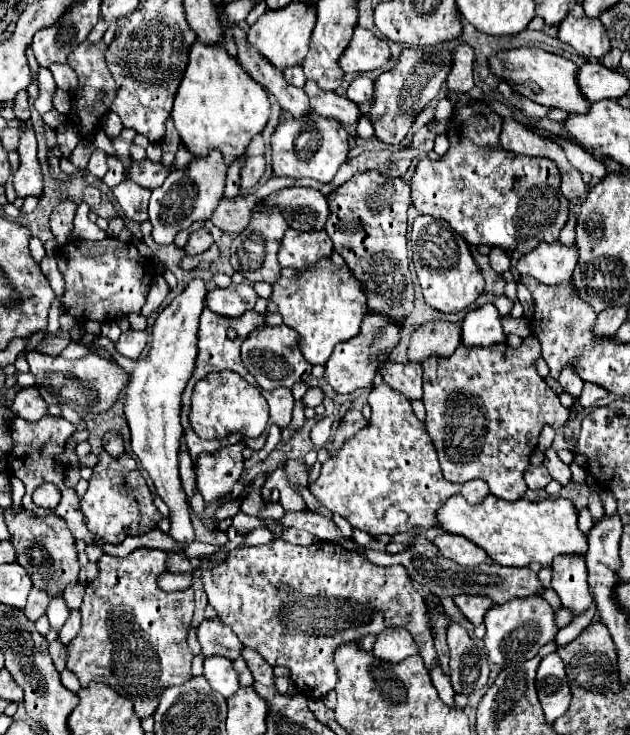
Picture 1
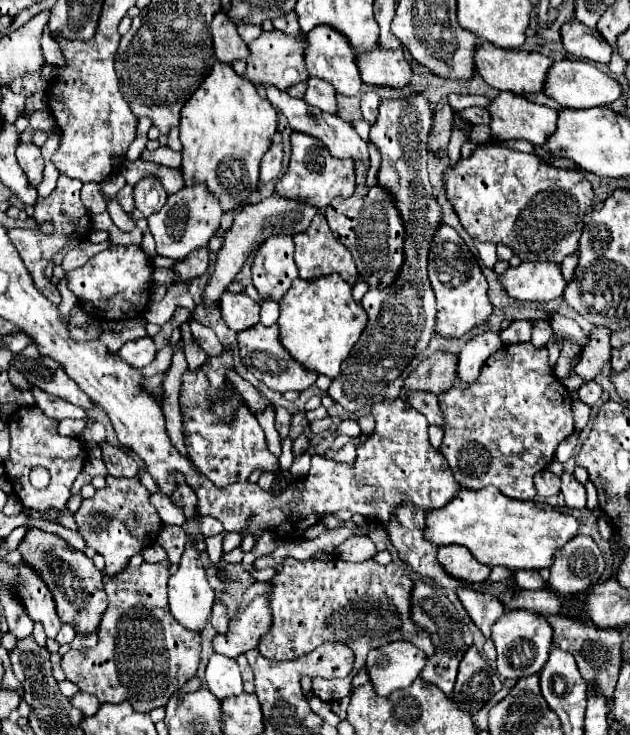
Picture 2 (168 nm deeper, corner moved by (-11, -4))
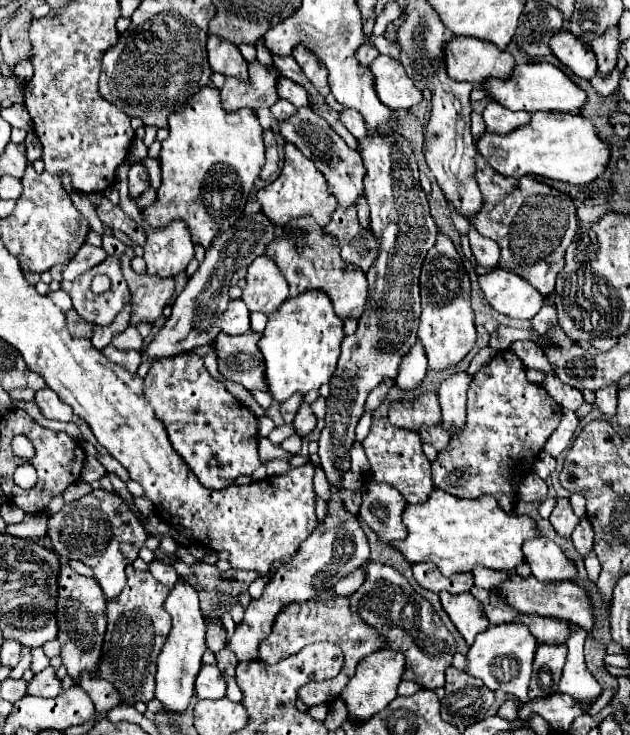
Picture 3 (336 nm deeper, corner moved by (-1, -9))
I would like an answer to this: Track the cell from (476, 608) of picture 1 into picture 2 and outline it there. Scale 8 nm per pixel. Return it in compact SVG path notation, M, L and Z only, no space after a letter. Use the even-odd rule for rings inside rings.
M460 590L456 592L460 602L464 604L468 616L472 618L472 622L482 630L482 634L486 638L490 638L490 628L492 624L504 614L504 604L490 596L490 594L482 594L482 592L476 592L476 590Z

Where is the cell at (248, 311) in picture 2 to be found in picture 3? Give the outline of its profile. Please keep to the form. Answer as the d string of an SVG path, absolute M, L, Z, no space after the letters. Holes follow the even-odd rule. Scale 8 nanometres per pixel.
M242 299L228 303L228 309L222 315L222 331L230 335L250 331L250 311L246 311L246 303L242 303Z

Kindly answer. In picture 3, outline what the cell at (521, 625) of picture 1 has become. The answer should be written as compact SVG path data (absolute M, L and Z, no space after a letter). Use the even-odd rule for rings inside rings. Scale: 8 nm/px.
M502 623L490 625L486 631L478 633L470 651L466 653L466 673L474 675L484 681L490 691L504 691L514 695L520 701L530 701L528 697L528 683L532 675L532 661L538 641L530 635L530 631L522 623Z

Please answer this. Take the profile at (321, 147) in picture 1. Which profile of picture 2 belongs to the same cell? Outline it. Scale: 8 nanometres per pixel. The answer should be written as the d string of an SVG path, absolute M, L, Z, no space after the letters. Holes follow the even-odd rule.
M292 132L290 144L292 144L292 156L290 156L288 170L276 182L276 192L280 196L304 200L304 202L310 202L324 210L336 196L348 198L354 194L356 168L350 158L332 158L332 154L328 154L328 148L324 146L324 142L320 142L318 138L312 138L308 134L300 134L300 132Z

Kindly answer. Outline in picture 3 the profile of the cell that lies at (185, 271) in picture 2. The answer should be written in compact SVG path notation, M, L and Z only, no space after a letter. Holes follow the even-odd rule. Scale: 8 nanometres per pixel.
M130 251L120 257L124 279L130 287L130 325L138 325L142 321L154 323L162 315L164 305L168 305L174 295L174 279L154 279L150 275L136 275L130 267L130 259Z

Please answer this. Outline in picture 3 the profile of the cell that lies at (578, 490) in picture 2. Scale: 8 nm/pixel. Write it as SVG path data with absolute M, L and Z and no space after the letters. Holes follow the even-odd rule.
M558 499L552 515L550 515L550 523L554 527L554 531L562 537L570 537L572 531L576 529L576 525L580 523L580 519L574 515L570 501L568 499Z

